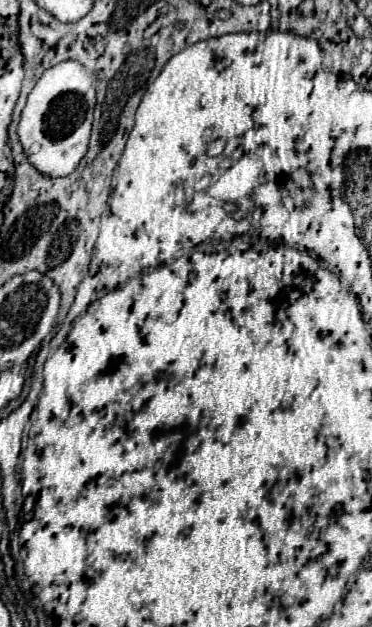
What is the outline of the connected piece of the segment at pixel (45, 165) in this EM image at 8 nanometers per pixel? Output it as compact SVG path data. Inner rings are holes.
M64 60L48 68L22 110L18 136L28 160L52 178L70 174L88 150L92 114L96 106L96 78L76 60Z

